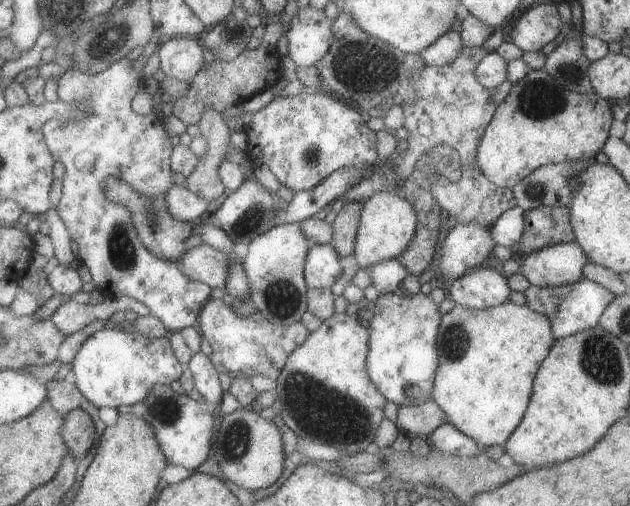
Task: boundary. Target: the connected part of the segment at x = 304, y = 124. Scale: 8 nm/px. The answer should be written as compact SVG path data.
M327 90L303 91L297 95L278 95L260 111L246 117L245 133L249 146L253 152L259 151L259 156L253 158L257 166L266 164L279 180L281 185L289 187L292 191L311 190L319 183L326 180L337 169L349 169L355 167L364 171L375 164L377 160L376 132L371 132L359 112L342 103L342 99L330 96Z

